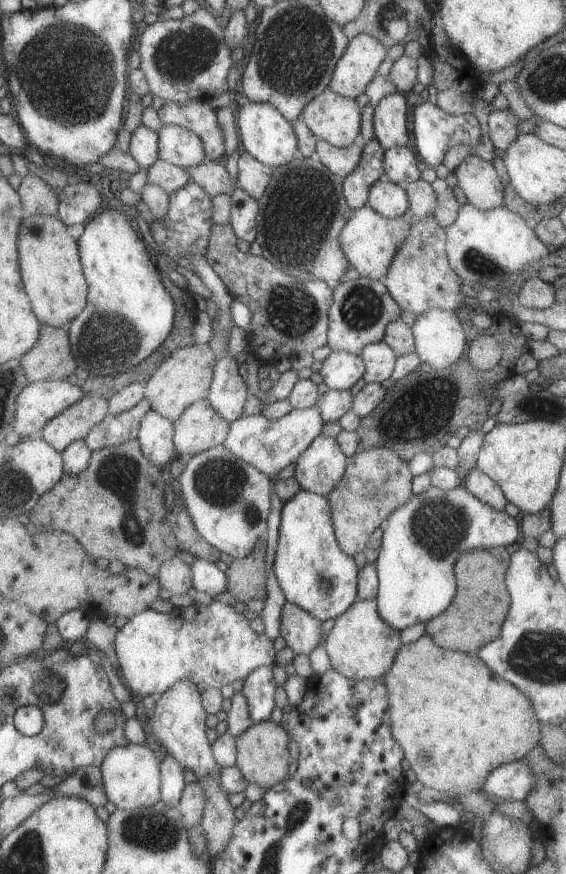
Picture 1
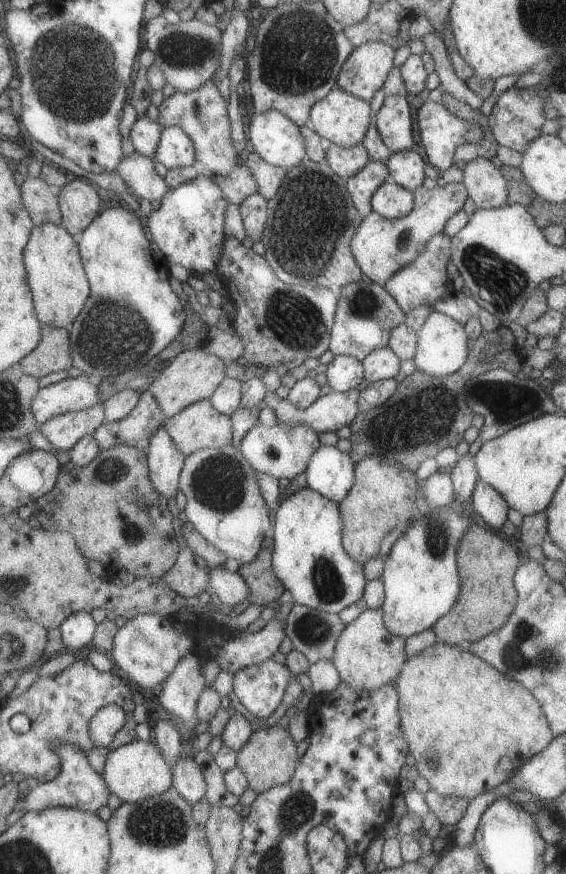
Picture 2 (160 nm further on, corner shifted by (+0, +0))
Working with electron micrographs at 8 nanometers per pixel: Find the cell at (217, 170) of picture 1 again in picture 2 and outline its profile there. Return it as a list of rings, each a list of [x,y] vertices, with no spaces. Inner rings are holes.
[[[242,162],[229,174],[215,174],[213,176],[221,186],[225,198],[232,204],[241,205],[251,194],[259,193],[259,184],[253,172]]]

